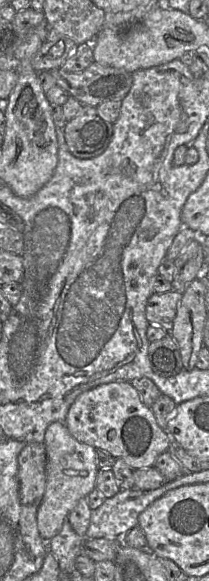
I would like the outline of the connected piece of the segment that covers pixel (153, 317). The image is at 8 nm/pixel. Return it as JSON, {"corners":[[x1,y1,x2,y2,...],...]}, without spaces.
{"corners":[[174,290,153,293,146,305,146,319,150,325,160,326,170,333,182,294]]}

